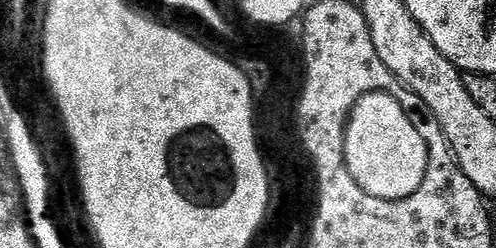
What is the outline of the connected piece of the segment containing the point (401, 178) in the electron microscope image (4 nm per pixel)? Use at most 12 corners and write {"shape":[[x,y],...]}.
{"shape":[[369,94],[348,119],[347,170],[388,201],[430,161],[402,104]]}

